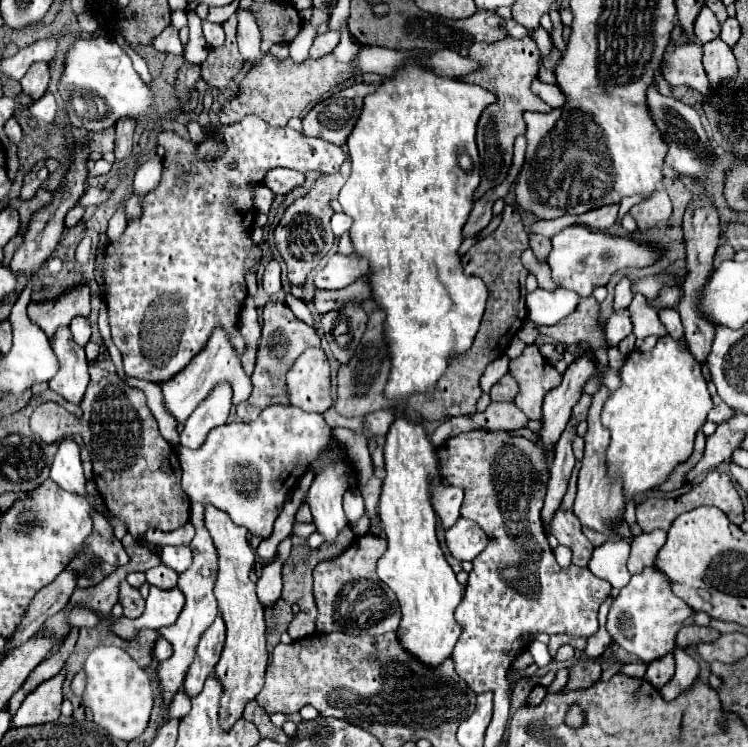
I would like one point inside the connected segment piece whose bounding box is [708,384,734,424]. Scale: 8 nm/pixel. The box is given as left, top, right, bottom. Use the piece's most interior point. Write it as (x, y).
(720, 412)

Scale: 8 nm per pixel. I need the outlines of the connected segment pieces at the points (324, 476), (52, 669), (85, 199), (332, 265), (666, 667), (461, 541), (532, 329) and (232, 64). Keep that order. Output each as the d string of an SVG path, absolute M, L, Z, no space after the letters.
M342 460L334 464L324 464L308 490L306 500L310 504L316 530L324 536L326 544L332 544L338 534L348 526L342 510L342 496L352 486L356 486L356 474L350 462Z
M73 627L71 632L68 634L66 640L64 640L64 644L60 646L60 650L58 650L58 654L52 654L48 660L44 660L40 666L36 666L34 668L34 672L26 678L26 682L22 684L22 688L10 698L10 714L14 716L16 714L16 710L18 710L18 706L24 702L24 698L32 692L32 690L36 690L36 686L38 684L42 684L44 680L50 680L52 676L56 676L60 670L62 670L62 666L64 666L64 662L68 660L68 656L72 654L72 650L74 650L74 644L76 644L78 639L79 628Z
M86 188L84 196L80 198L80 206L94 206L94 204L104 204L112 198L112 192L102 190L102 188Z
M334 254L328 264L314 276L314 286L324 290L336 290L352 284L366 274L368 262L358 256L338 256Z
M666 654L664 658L652 662L644 674L644 678L654 686L654 688L662 688L674 674L674 654Z
M460 518L452 528L446 530L446 544L452 556L464 562L476 558L490 544L490 536L486 536L476 522Z
M526 320L522 326L522 328L518 331L517 336L526 343L526 345L533 344L537 337L539 336L539 332L534 322L531 320Z
M234 12L222 26L226 32L226 42L218 48L208 50L208 58L202 62L202 80L214 88L224 90L236 74L242 70L242 58L236 42L237 14Z

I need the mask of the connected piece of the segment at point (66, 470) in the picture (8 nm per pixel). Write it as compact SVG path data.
M66 438L62 440L56 456L54 456L54 462L52 462L52 470L50 470L50 478L62 488L62 490L68 490L68 492L76 492L76 494L82 494L86 498L90 498L84 490L84 484L86 484L86 478L84 478L84 472L82 472L82 462L80 462L80 452L78 452L78 446Z

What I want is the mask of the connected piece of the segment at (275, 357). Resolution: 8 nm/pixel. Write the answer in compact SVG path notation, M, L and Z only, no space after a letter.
M268 302L268 304L274 304L274 308L280 308L280 310L288 310L288 320L284 324L280 324L280 328L278 326L268 328L268 332L262 328L262 336L260 336L260 342L258 342L258 354L256 354L256 368L254 368L254 374L252 374L252 386L254 388L252 388L250 398L236 406L236 414L242 420L254 420L260 414L260 410L264 410L266 406L288 404L288 392L286 392L286 382L284 382L286 370L292 366L292 362L308 346L318 346L320 344L318 332L314 330L314 336L308 338L308 332L310 332L308 328L312 328L312 326L298 320L284 302Z

